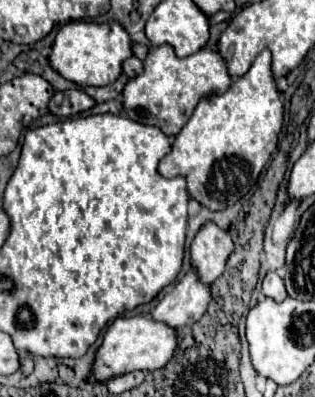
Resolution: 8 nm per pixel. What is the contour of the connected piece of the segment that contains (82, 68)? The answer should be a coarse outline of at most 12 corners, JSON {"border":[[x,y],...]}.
{"border":[[68,22],[49,60],[79,86],[105,86],[133,56],[119,22]]}

